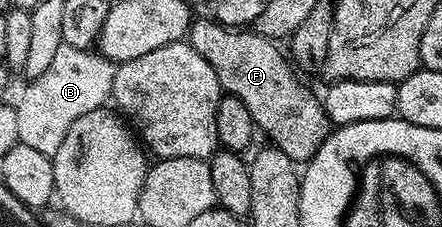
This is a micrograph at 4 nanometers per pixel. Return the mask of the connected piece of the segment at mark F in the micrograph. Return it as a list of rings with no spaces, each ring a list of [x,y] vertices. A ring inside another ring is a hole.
[[[196,18],[189,32],[189,42],[217,73],[220,88],[235,95],[249,109],[256,128],[268,135],[270,142],[297,165],[306,164],[327,140],[333,124],[323,108],[323,100],[295,80],[296,72],[288,56],[279,52],[280,44],[266,39],[253,29],[223,27],[214,18]],[[295,74],[295,75],[294,75]]]

